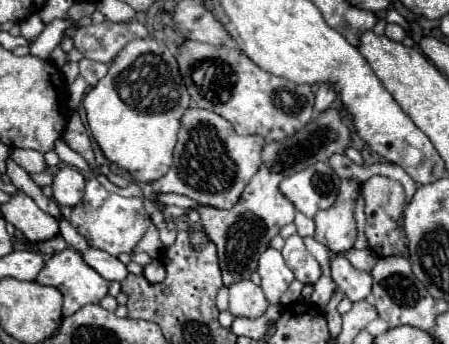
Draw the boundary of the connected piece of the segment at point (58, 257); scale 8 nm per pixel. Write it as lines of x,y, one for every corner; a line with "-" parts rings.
72,247
60,251
60,253
54,253
42,267
42,271
38,273
36,281
40,285
50,285
50,287
56,287
62,295
64,295
64,307
62,307
62,313
64,315
72,315
76,313
80,307
88,305
88,303
100,303
100,299
104,295
108,295
108,281
104,277
100,277
92,267
88,267
84,263
84,259
80,257
80,253

